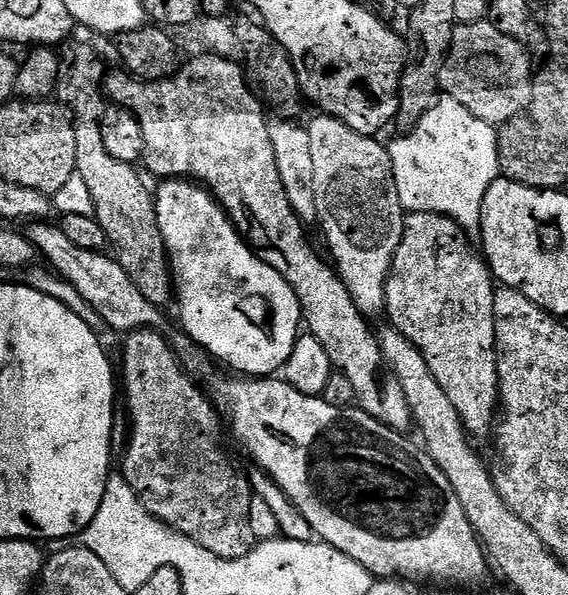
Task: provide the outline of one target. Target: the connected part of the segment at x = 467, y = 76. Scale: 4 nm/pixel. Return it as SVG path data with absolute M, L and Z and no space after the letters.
M488 18L470 24L458 23L453 29L453 41L441 71L440 91L455 98L455 102L463 102L463 106L467 106L467 110L471 110L475 118L488 124L500 126L515 118L515 114L519 114L529 105L535 75L535 64L529 61L529 52L519 41L517 36L508 36L495 30Z

